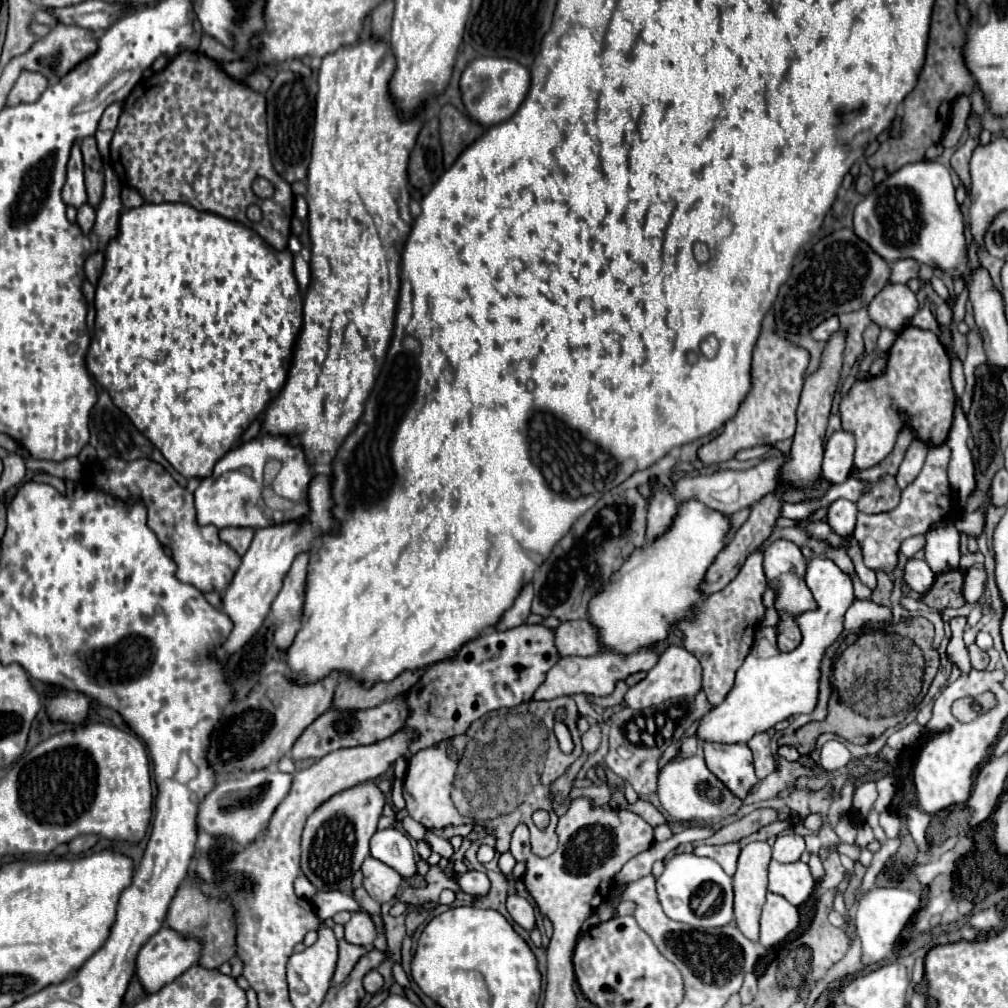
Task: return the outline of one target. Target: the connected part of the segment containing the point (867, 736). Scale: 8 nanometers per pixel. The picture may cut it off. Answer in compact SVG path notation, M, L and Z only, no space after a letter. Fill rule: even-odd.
M833 695L833 699L829 701L829 713L827 713L825 721L807 725L801 729L801 733L795 731L795 749L799 749L799 753L803 753L803 755L809 755L811 749L815 749L813 741L817 741L817 737L821 733L835 733L855 745L865 745L871 739L879 737L885 729L901 723L903 719L905 719L903 715L867 719L867 717L851 711L845 703L839 701L837 695ZM805 741L811 741L811 743L805 743ZM807 747L811 747L811 749L807 749Z

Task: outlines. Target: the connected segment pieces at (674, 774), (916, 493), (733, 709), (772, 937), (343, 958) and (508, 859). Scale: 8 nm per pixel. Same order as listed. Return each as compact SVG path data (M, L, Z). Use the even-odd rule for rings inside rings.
M697 753L693 757L685 759L671 759L663 765L663 769L657 773L657 797L661 801L661 807L681 823L691 825L717 825L729 815L733 815L743 801L737 799L705 765L703 753Z
M947 445L931 447L923 469L913 479L913 483L903 489L901 503L895 509L877 513L877 515L859 513L853 537L861 545L863 559L869 569L873 569L873 571L881 569L885 573L891 573L899 563L897 555L899 555L899 547L905 539L909 539L913 535L925 535L929 531L929 527L933 527L939 521L945 521L945 519L955 521L961 517L961 507L959 507L959 503L951 491L949 479L947 479L949 457L951 457L951 449Z
M815 557L807 565L805 575L807 587L811 589L817 609L803 613L797 618L802 641L797 649L782 653L777 646L775 627L759 626L755 633L755 643L739 667L735 677L735 687L727 693L727 699L713 707L699 723L697 737L699 741L717 741L717 743L745 743L753 735L769 731L775 723L789 719L797 713L811 713L819 697L819 677L821 661L839 635L843 633L843 617L849 605L855 601L853 581L843 573L831 559Z
M767 893L767 901L761 913L759 943L763 947L773 947L783 941L799 925L797 907L793 907L785 897Z
M339 941L339 961L337 961L337 969L335 969L335 977L333 977L333 983L339 985L343 983L351 969L355 967L355 963L359 961L361 955L365 955L367 949L365 947L359 947L359 945L351 945L347 941Z
M507 851L507 853L501 853L501 857L499 857L499 869L501 869L501 873L505 875L505 879L509 881L509 885L513 887L515 885L515 877L513 877L513 867L515 867L515 857Z

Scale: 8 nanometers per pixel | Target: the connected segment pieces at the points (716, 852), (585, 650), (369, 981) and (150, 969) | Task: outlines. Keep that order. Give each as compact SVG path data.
M725 843L725 845L699 845L699 847L695 847L693 853L699 857L715 859L727 875L733 875L739 851L741 851L739 843Z
M589 619L561 623L555 629L555 647L561 657L567 655L587 657L603 651L603 645L599 643L599 631L591 627Z
M373 969L373 971L369 971L367 975L365 975L365 979L363 979L363 987L365 987L365 991L367 993L377 993L377 991L381 991L381 987L383 987L383 977L379 975L379 971L377 969Z
M163 925L139 951L137 955L137 975L141 985L145 987L147 993L155 993L159 991L163 985L171 983L173 979L177 979L181 973L185 973L189 967L193 967L199 961L199 951L201 951L201 943L197 939L179 935L179 931Z

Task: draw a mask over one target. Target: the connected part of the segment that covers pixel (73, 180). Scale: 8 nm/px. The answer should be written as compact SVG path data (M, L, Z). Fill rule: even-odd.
M75 141L71 147L71 157L67 163L67 179L65 179L61 197L67 205L73 205L73 207L81 207L87 201L85 183L83 183L83 157L79 149L79 141Z

